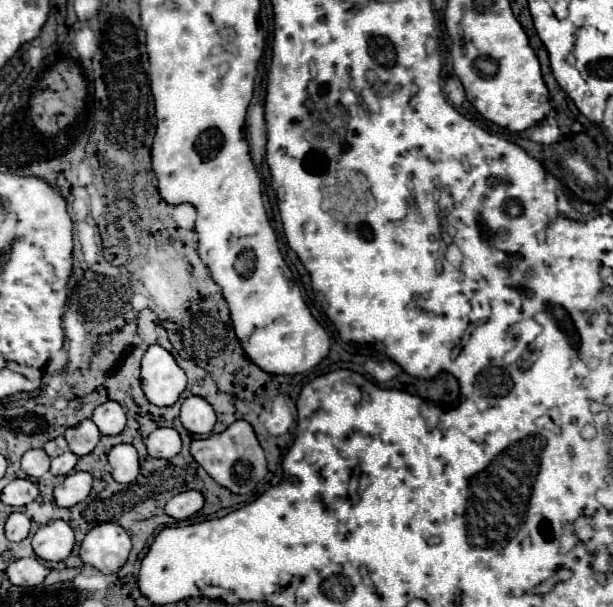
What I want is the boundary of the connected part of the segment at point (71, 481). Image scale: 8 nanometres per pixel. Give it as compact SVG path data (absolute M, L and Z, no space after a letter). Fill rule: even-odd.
M71 472L55 486L55 502L63 508L71 508L89 496L91 484L93 476L89 472Z

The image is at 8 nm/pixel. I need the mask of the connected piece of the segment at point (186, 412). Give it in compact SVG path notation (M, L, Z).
M189 396L185 398L185 402L181 404L181 424L195 434L207 436L213 426L215 426L217 414L211 408L211 404L207 400L203 400L201 396Z

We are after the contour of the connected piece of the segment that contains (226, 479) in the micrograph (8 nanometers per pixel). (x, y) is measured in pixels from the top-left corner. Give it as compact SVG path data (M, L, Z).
M235 420L225 432L199 438L191 442L191 456L207 470L207 474L233 494L247 494L267 474L267 460L263 448L255 436L253 426L247 420Z

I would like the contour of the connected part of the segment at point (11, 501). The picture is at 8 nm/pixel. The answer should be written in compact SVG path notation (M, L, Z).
M13 480L1 492L3 504L15 506L15 508L31 504L37 496L39 496L39 490L33 480Z

